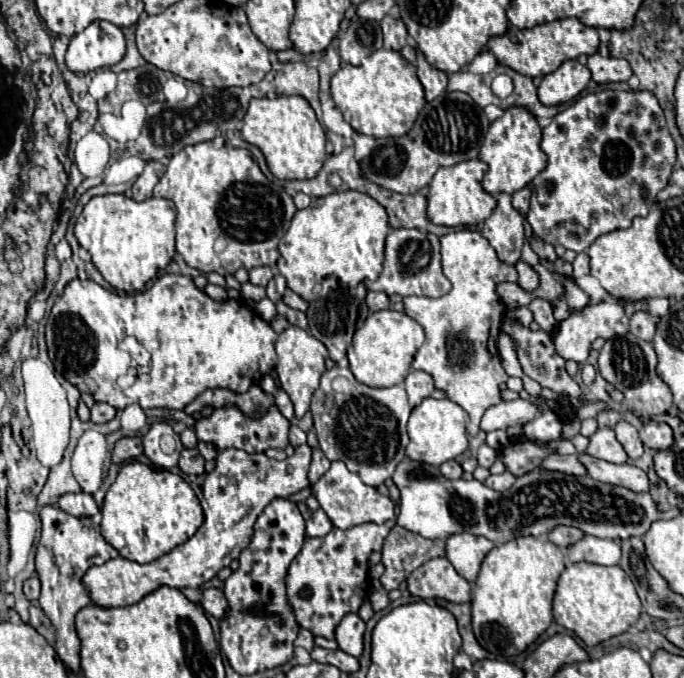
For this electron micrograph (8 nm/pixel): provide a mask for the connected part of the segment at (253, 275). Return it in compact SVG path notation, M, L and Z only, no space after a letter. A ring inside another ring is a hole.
M255 267L255 269L249 271L249 281L253 285L265 287L269 283L269 279L273 279L273 269L271 267Z

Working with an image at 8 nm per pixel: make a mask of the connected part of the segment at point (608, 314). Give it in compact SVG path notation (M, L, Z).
M605 299L605 301L599 301L599 303L589 303L581 313L571 313L569 319L561 321L557 325L557 333L555 333L553 341L555 341L557 353L565 361L575 361L575 363L581 365L589 357L589 347L591 347L593 339L597 339L597 337L609 339L613 335L621 335L621 333L627 333L627 331L629 331L629 325L627 325L627 319L625 319L621 305L615 303L613 299Z

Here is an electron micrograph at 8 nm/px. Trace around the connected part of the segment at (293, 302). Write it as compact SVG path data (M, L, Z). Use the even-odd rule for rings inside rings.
M287 289L287 291L285 291L285 295L283 295L283 301L285 301L289 307L293 307L293 309L299 309L299 311L307 311L307 307L309 307L309 303L307 303L305 299L301 299L297 293L293 293L291 289Z

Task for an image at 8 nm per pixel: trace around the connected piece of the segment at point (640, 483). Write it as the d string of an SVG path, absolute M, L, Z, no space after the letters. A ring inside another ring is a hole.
M581 453L579 461L585 465L587 475L603 481L603 483L611 483L611 485L621 485L627 487L635 493L641 491L649 491L649 479L645 475L645 471L641 471L639 467L631 465L631 463L623 463L623 465L615 465L603 459L597 459L589 453Z

